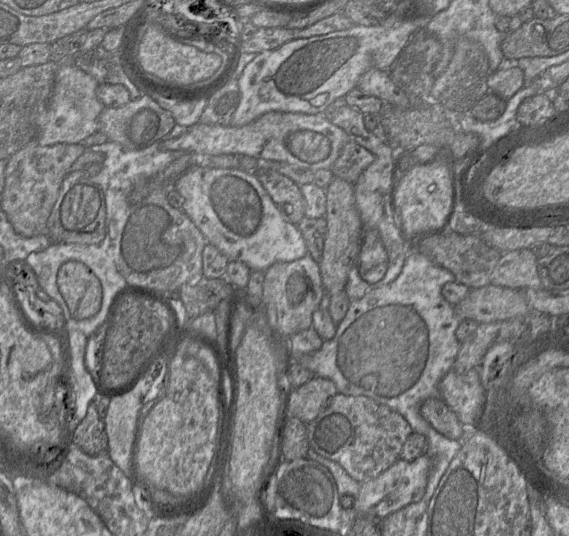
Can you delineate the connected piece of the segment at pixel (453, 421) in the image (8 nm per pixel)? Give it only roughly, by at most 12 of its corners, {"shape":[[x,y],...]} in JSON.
{"shape":[[440,397],[420,413],[437,432],[457,440],[464,424]]}

